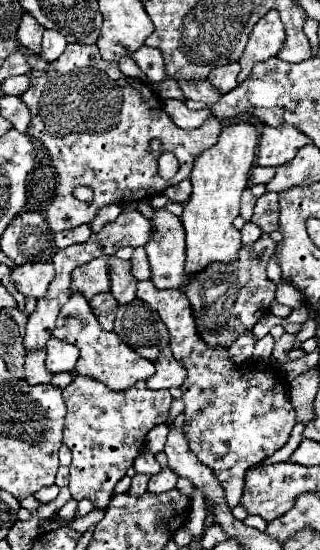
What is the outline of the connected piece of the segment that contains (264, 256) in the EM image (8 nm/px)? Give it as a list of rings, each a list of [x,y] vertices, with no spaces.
[[[263,233],[255,243],[258,255],[249,247],[242,247],[239,258],[231,264],[209,264],[201,272],[193,274],[191,280],[185,284],[185,294],[191,302],[199,336],[211,346],[231,346],[231,342],[243,330],[253,328],[255,322],[271,308],[271,302],[275,298],[275,282],[267,278],[265,268],[275,252],[276,243],[266,233]]]

